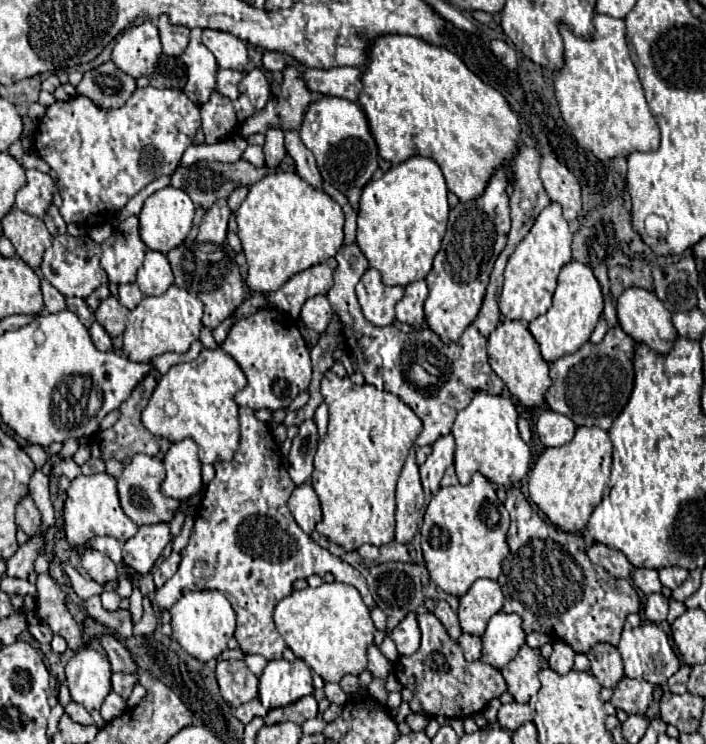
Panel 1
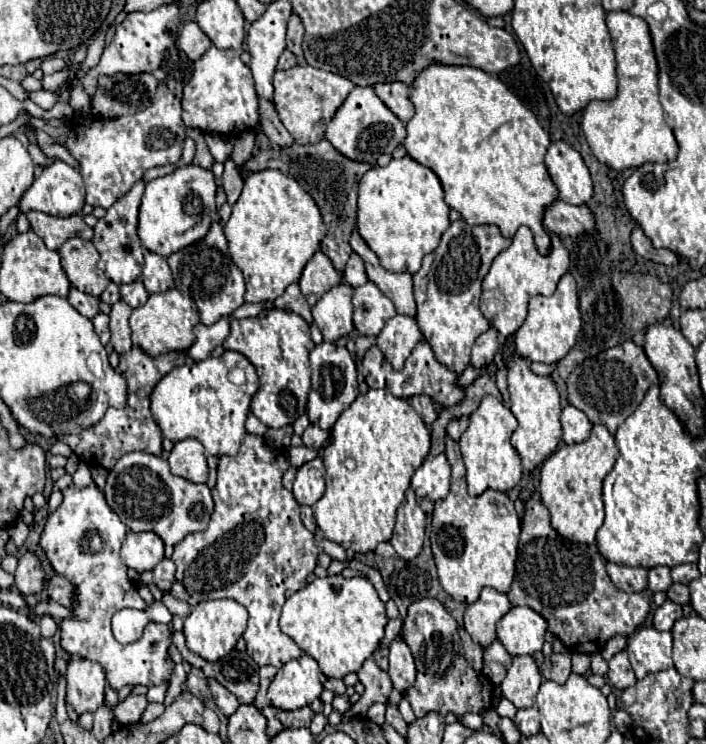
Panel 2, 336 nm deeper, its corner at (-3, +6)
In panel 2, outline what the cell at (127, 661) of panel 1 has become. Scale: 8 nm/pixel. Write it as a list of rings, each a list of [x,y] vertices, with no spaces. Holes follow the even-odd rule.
[[[53,576],[47,582],[47,592],[49,592],[49,598],[53,596],[53,600],[63,604],[65,608],[69,608],[73,604],[73,586],[63,576]]]

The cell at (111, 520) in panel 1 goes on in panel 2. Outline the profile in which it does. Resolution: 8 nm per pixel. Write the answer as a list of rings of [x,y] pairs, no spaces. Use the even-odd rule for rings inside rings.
[[[91,484],[83,490],[77,490],[75,486],[65,488],[61,506],[49,516],[45,530],[41,534],[41,548],[47,556],[47,560],[51,562],[53,570],[59,576],[67,578],[75,588],[75,602],[71,606],[73,618],[67,618],[61,622],[61,648],[69,654],[77,654],[81,658],[99,662],[103,666],[103,670],[107,674],[107,682],[113,690],[121,690],[123,686],[137,686],[137,684],[143,684],[149,688],[149,686],[169,682],[169,676],[175,666],[175,662],[169,658],[171,640],[169,640],[169,628],[165,624],[147,624],[145,634],[133,644],[119,644],[113,638],[111,618],[115,612],[119,612],[123,608],[139,608],[139,610],[145,608],[145,600],[139,596],[137,586],[127,578],[127,566],[119,558],[119,550],[125,540],[125,534],[127,534],[127,526],[107,506],[103,492],[95,484]]]

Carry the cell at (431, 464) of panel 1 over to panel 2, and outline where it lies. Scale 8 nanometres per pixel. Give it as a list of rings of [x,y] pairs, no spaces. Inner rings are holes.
[[[445,454],[427,458],[423,466],[417,468],[417,472],[413,474],[411,488],[415,490],[417,502],[427,516],[431,516],[435,502],[443,500],[449,494],[449,480],[451,468],[447,464]]]

